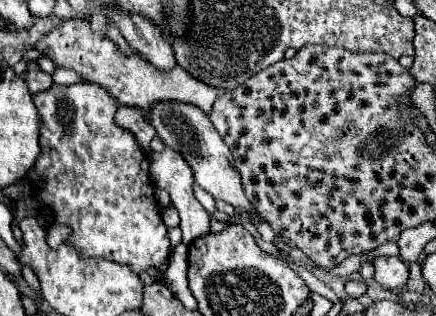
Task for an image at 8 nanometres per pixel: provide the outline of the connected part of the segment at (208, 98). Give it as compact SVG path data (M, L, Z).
M79 18L63 20L63 24L47 32L35 48L43 50L45 56L49 56L59 68L75 70L87 82L95 82L107 88L107 92L111 92L111 96L119 104L135 106L141 110L149 110L157 102L187 102L201 108L205 114L211 114L213 102L223 94L223 90L211 88L209 84L195 80L189 72L183 72L183 68L179 66L175 66L171 72L161 72L151 62L145 62L139 56L123 56L121 52L117 52L115 44L109 38L91 32L89 22Z

